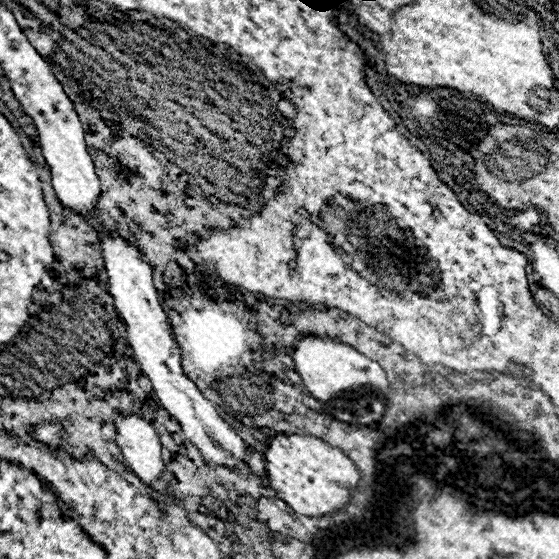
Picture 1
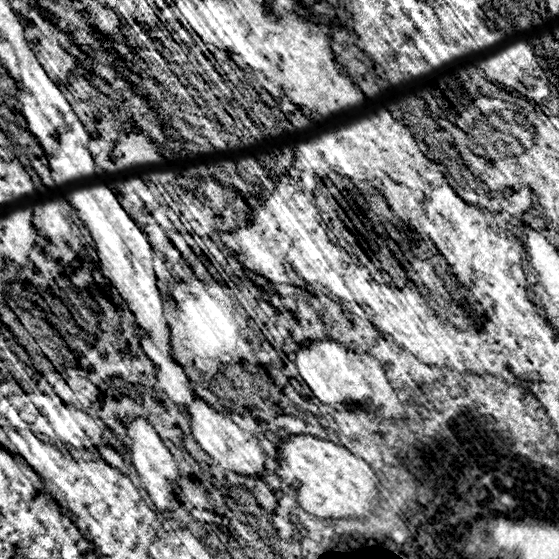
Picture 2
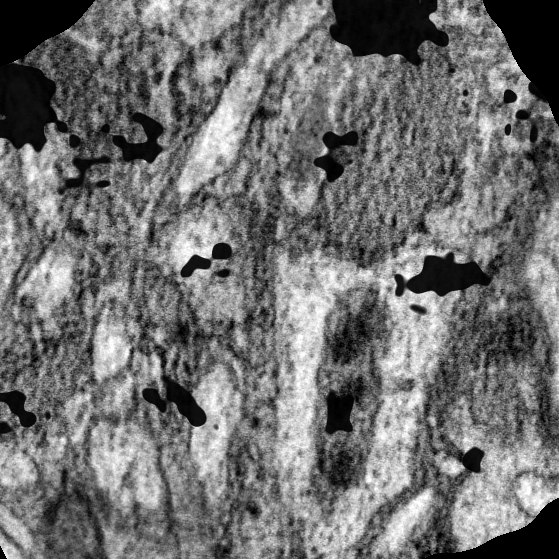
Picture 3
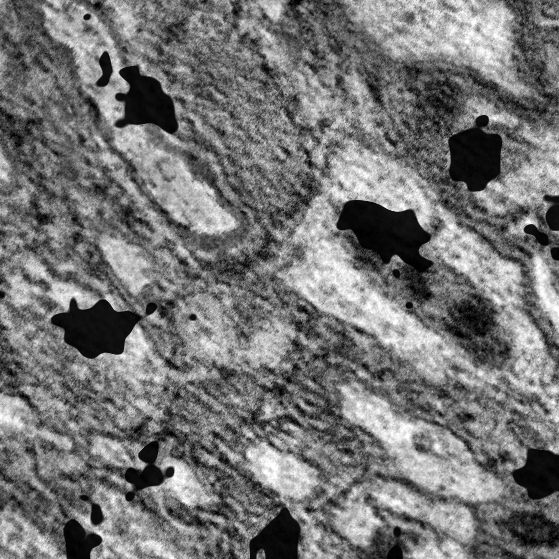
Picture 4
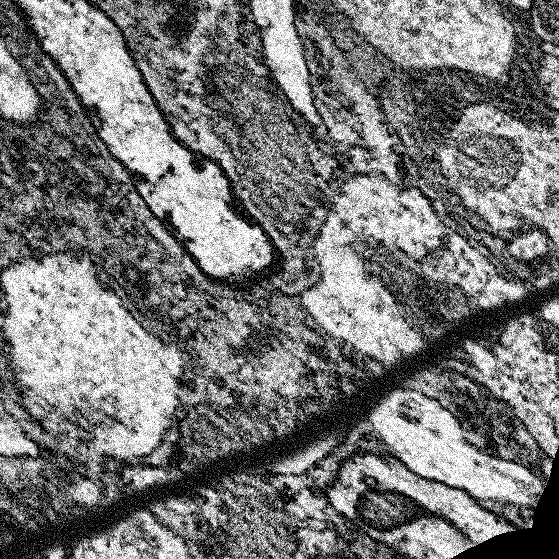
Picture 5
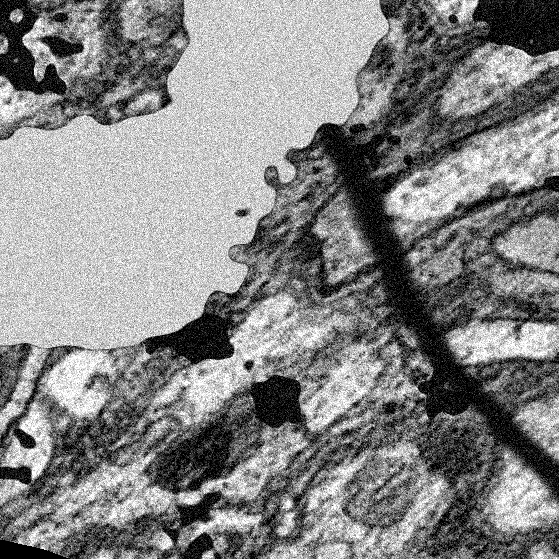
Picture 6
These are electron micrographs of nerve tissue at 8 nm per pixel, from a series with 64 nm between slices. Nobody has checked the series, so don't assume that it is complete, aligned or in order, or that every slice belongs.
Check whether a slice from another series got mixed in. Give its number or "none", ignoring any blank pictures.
none

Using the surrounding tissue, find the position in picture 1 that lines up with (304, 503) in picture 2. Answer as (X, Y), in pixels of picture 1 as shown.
(306, 508)

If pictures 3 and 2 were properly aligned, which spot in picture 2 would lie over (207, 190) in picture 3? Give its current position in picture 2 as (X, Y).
(161, 283)

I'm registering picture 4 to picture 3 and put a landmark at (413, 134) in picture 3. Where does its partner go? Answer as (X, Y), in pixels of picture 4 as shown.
(219, 92)

